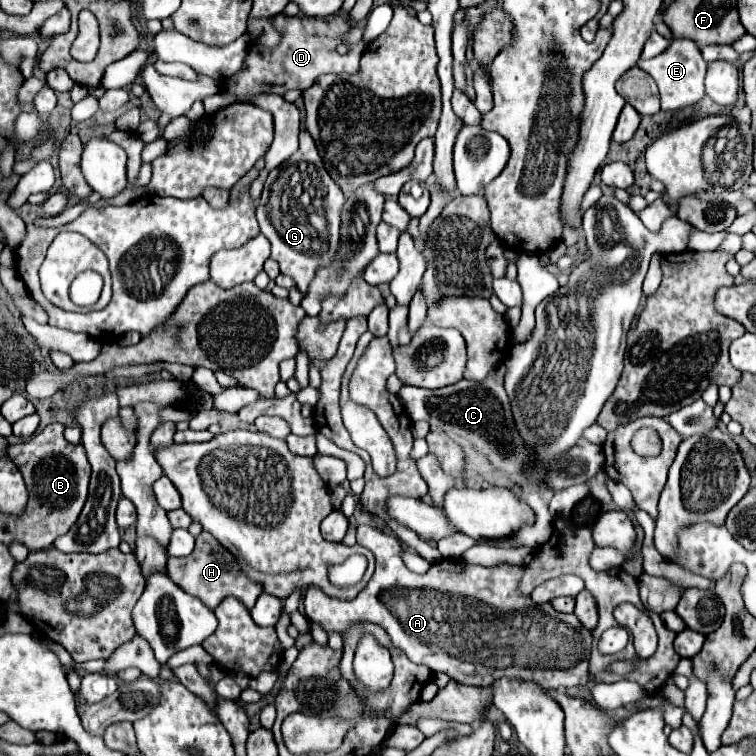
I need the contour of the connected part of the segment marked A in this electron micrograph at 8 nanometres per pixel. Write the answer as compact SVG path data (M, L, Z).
M369 525L357 527L357 543L367 547L375 559L377 567L367 583L367 587L353 601L337 601L327 597L317 587L309 587L305 595L305 615L311 623L323 627L327 635L339 633L345 635L353 623L377 623L391 637L393 647L401 649L413 663L427 665L433 673L447 673L453 681L461 685L487 687L497 679L519 679L533 681L543 689L575 687L595 681L587 673L587 655L591 653L591 631L577 623L575 615L557 613L549 603L535 605L531 597L519 593L519 581L523 567L515 565L497 565L497 567L479 567L467 565L461 567L457 561L443 559L435 563L427 575L417 575L407 569L401 557L401 543L397 537L391 537L383 531L377 531Z

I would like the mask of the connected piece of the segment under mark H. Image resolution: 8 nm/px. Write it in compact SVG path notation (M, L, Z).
M201 531L201 535L195 539L195 549L193 549L191 555L187 555L187 557L169 557L167 575L183 591L187 591L189 595L199 597L209 609L215 609L229 595L237 597L247 609L251 609L255 605L257 597L263 591L263 587L259 583L249 581L241 573L235 557L207 531Z

